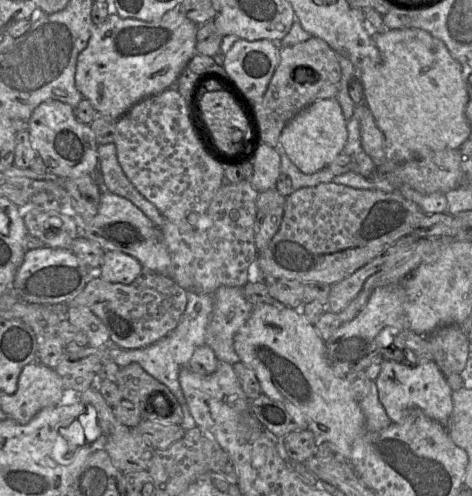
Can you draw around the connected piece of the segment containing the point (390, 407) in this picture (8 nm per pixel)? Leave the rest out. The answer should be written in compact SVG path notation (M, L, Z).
M384 359L376 378L378 396L389 419L399 422L411 408L419 408L430 419L447 427L453 411L452 389L446 376L433 360L419 359L415 366L408 366Z

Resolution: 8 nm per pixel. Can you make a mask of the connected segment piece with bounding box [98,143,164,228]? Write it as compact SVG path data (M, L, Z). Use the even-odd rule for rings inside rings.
M108 143L99 145L98 159L100 191L106 190L128 199L160 228L164 223L163 216L155 205L138 192L129 181L118 162L115 144Z

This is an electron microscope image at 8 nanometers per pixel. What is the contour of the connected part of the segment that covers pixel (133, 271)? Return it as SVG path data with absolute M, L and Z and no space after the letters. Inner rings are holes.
M105 251L96 275L110 283L128 285L142 270L143 267L136 258L119 251Z

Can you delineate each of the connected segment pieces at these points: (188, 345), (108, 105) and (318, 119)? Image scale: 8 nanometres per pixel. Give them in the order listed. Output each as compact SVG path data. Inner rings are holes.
M192 291L187 292L187 305L179 324L167 336L157 342L139 349L122 349L112 345L110 358L120 367L130 363L138 363L148 374L166 385L175 395L181 405L183 419L181 427L187 431L196 427L183 391L179 383L179 372L182 368L188 367L189 361L195 349L205 342L207 325L213 309L213 297L210 294L198 294Z
M179 8L164 14L159 20L146 22L122 18L111 12L105 21L93 29L87 46L77 58L75 85L84 99L92 104L97 113L118 120L142 99L161 93L179 77L196 54L198 25L189 20Z
M336 98L321 99L298 112L283 129L279 144L304 174L328 167L343 152L348 139L347 121Z

